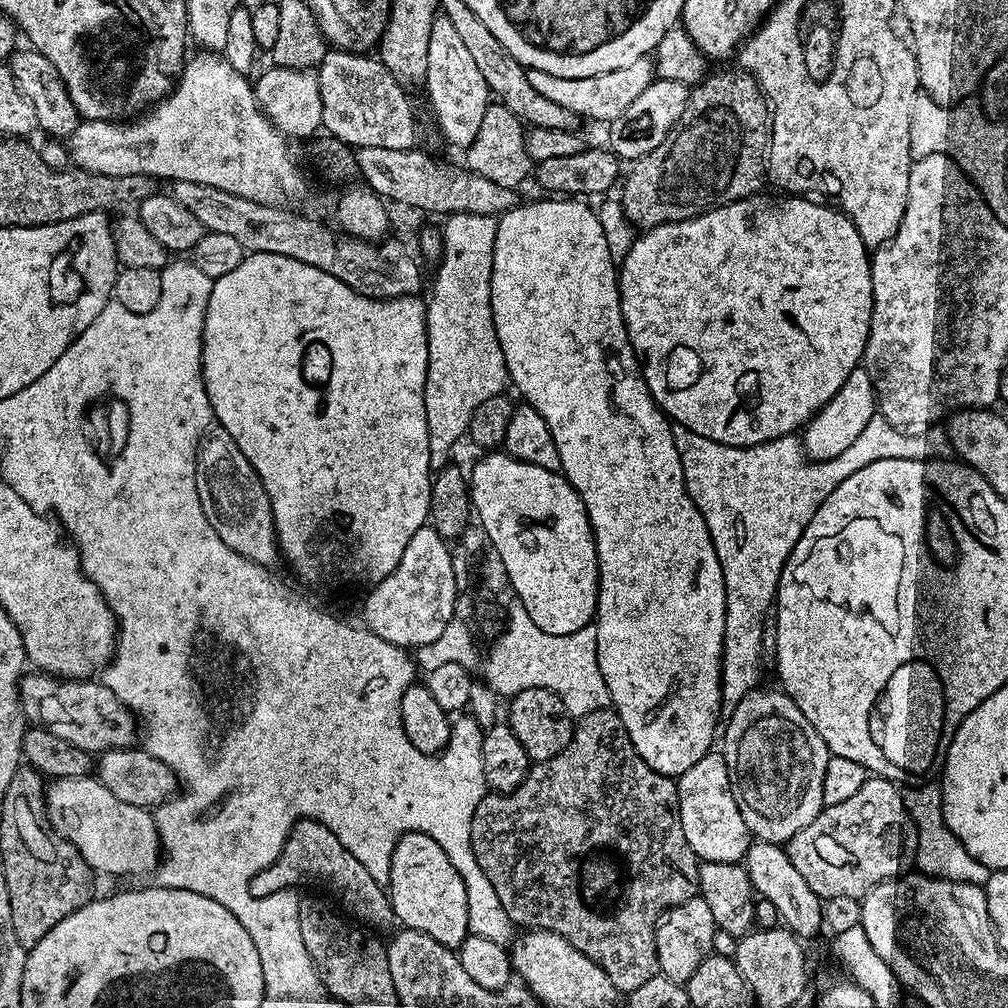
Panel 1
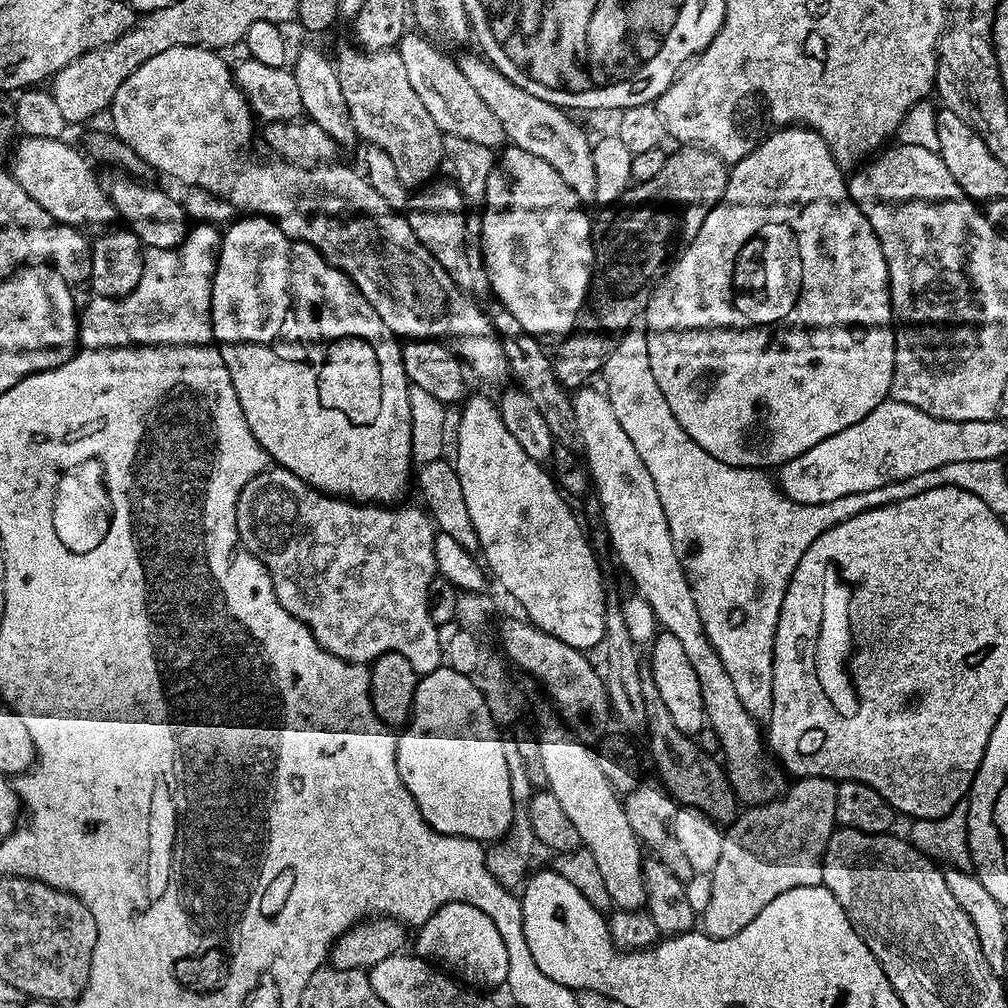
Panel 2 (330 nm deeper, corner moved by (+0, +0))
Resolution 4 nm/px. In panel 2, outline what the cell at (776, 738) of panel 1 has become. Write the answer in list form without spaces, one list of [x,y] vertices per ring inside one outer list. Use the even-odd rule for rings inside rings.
[[[583,386],[571,393],[575,421],[578,428],[579,443],[584,446],[583,459],[586,461],[588,475],[594,485],[594,492],[600,495],[600,512],[604,515],[604,528],[612,539],[612,548],[616,551],[616,560],[628,571],[635,591],[647,602],[650,610],[654,610],[657,625],[663,631],[674,634],[678,642],[682,642],[682,651],[690,658],[690,666],[694,666],[694,674],[698,676],[698,686],[702,692],[704,715],[707,727],[712,727],[716,740],[720,743],[720,752],[724,755],[723,767],[726,769],[728,783],[731,784],[737,801],[744,806],[759,806],[775,800],[785,791],[785,773],[779,763],[766,751],[766,740],[757,717],[751,716],[742,706],[734,686],[730,682],[730,674],[722,666],[718,654],[712,649],[712,643],[704,632],[698,608],[694,602],[692,587],[688,585],[686,574],[678,562],[678,554],[674,554],[674,542],[670,538],[670,530],[666,526],[666,514],[662,514],[662,502],[658,502],[658,490],[654,490],[654,478],[650,478],[650,470],[646,470],[642,458],[638,458],[638,450],[634,450],[634,442],[622,430],[618,417],[614,414],[614,406],[610,406],[607,392],[599,387]]]

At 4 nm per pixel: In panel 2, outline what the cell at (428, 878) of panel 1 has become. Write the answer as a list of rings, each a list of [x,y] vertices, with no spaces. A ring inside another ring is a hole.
[[[451,900],[448,904],[433,908],[415,931],[417,931],[415,955],[429,962],[435,962],[441,969],[459,977],[465,985],[503,985],[507,981],[506,944],[502,942],[502,934],[498,934],[494,922],[486,918],[482,910],[461,900]]]

